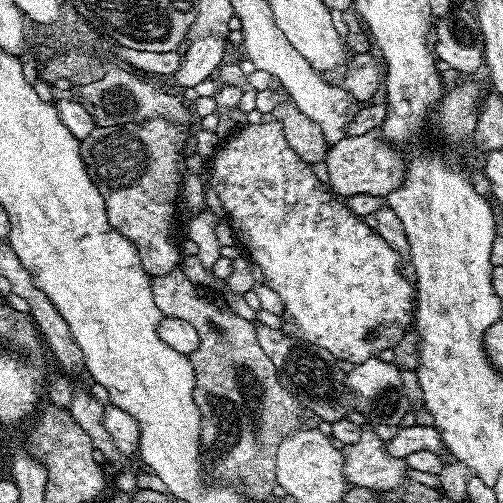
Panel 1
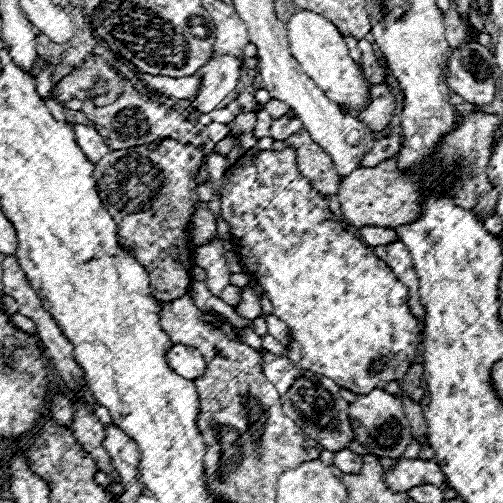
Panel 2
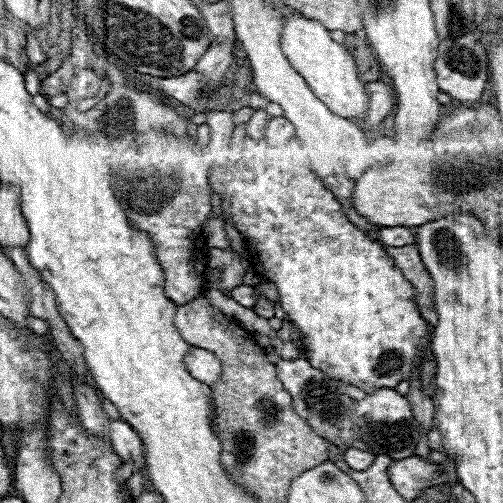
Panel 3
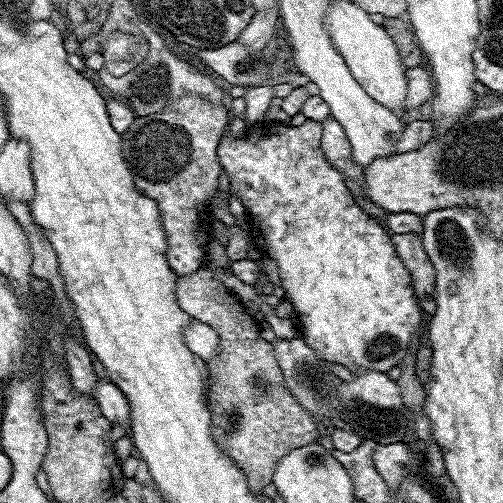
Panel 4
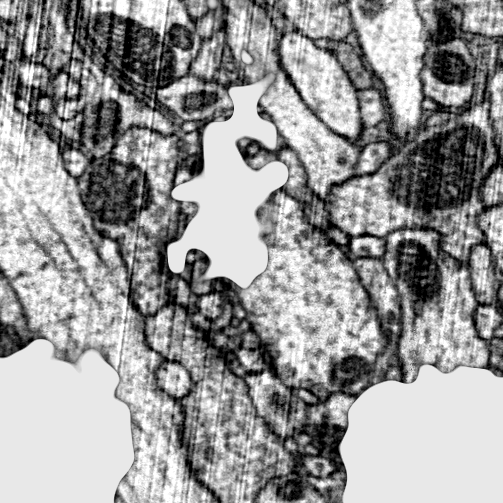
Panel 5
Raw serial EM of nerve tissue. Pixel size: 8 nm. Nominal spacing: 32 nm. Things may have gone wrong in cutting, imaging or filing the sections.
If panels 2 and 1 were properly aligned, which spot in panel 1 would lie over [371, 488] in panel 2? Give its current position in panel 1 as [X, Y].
[370, 457]

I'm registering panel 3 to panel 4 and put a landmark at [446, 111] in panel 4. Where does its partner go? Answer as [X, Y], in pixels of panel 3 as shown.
[411, 123]

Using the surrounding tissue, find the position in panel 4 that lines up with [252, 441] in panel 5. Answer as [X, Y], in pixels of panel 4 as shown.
[280, 410]

